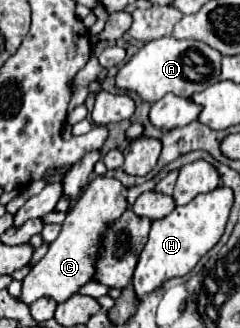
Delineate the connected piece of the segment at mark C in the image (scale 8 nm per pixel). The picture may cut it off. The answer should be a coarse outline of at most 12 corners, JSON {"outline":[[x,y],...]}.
{"outline":[[96,177],[48,253],[22,303],[64,303],[92,281],[100,237],[128,207],[118,179]]}

